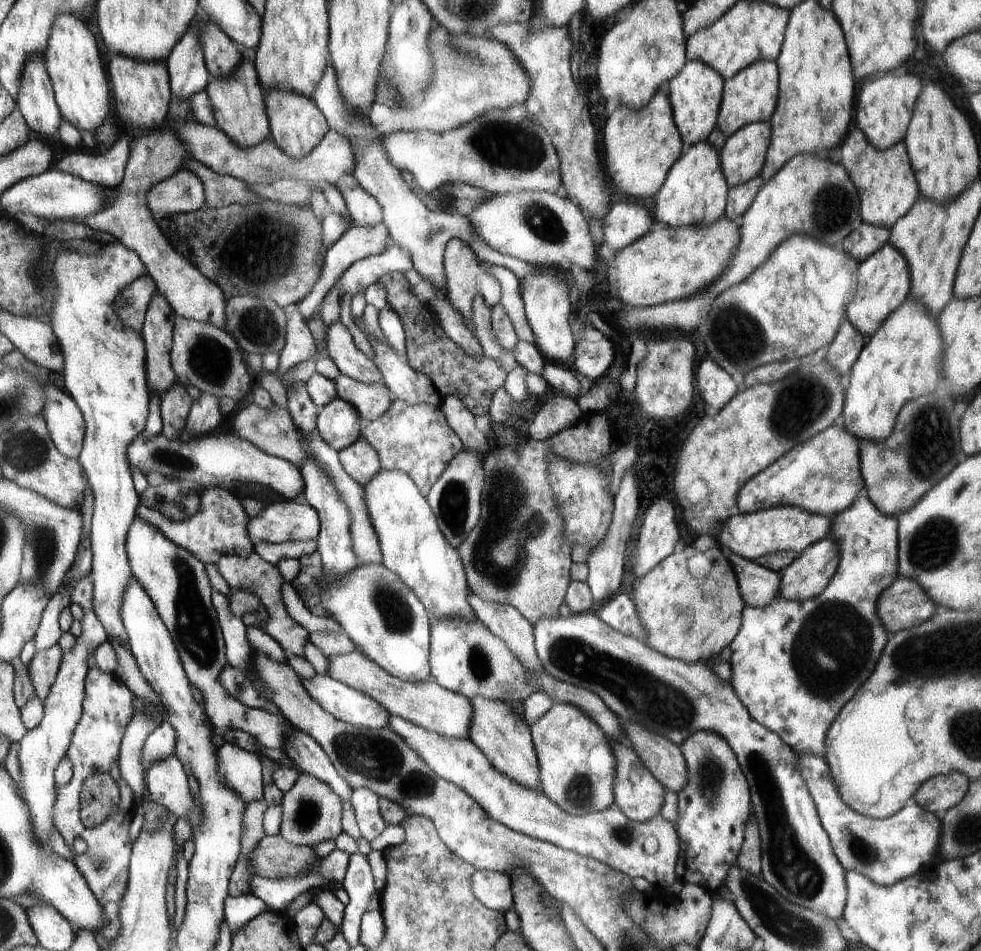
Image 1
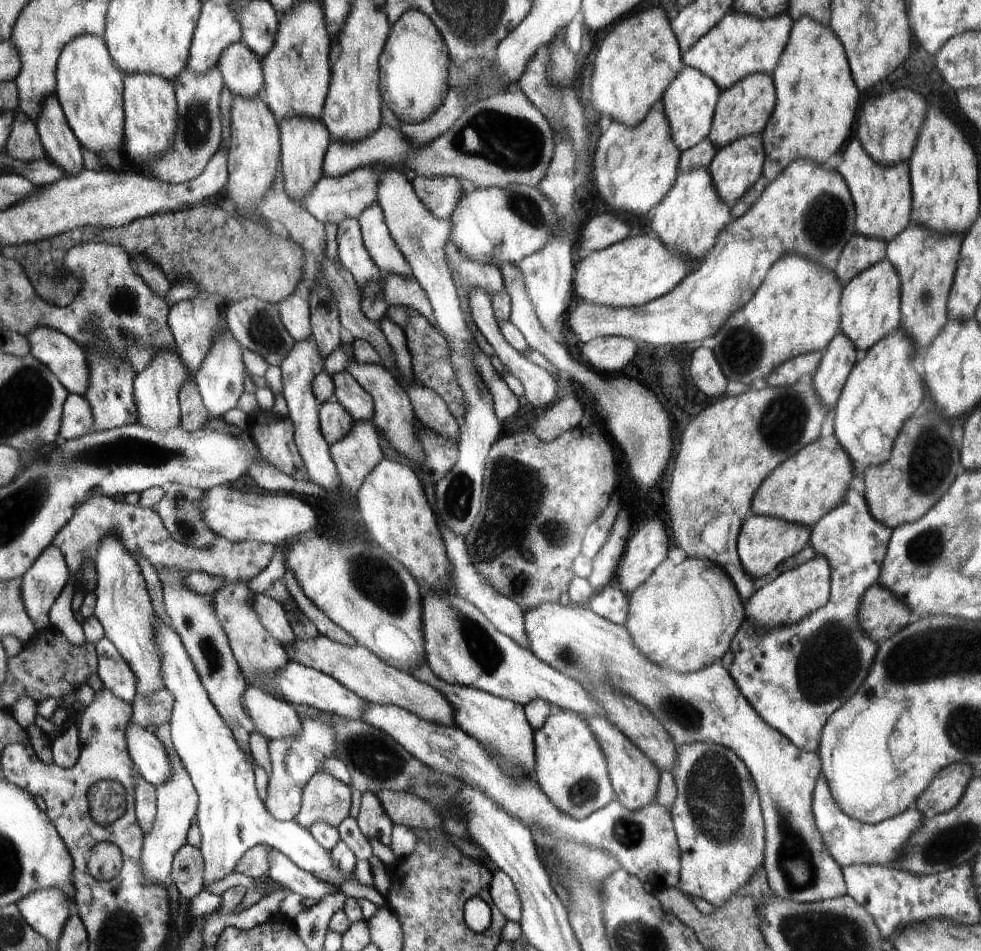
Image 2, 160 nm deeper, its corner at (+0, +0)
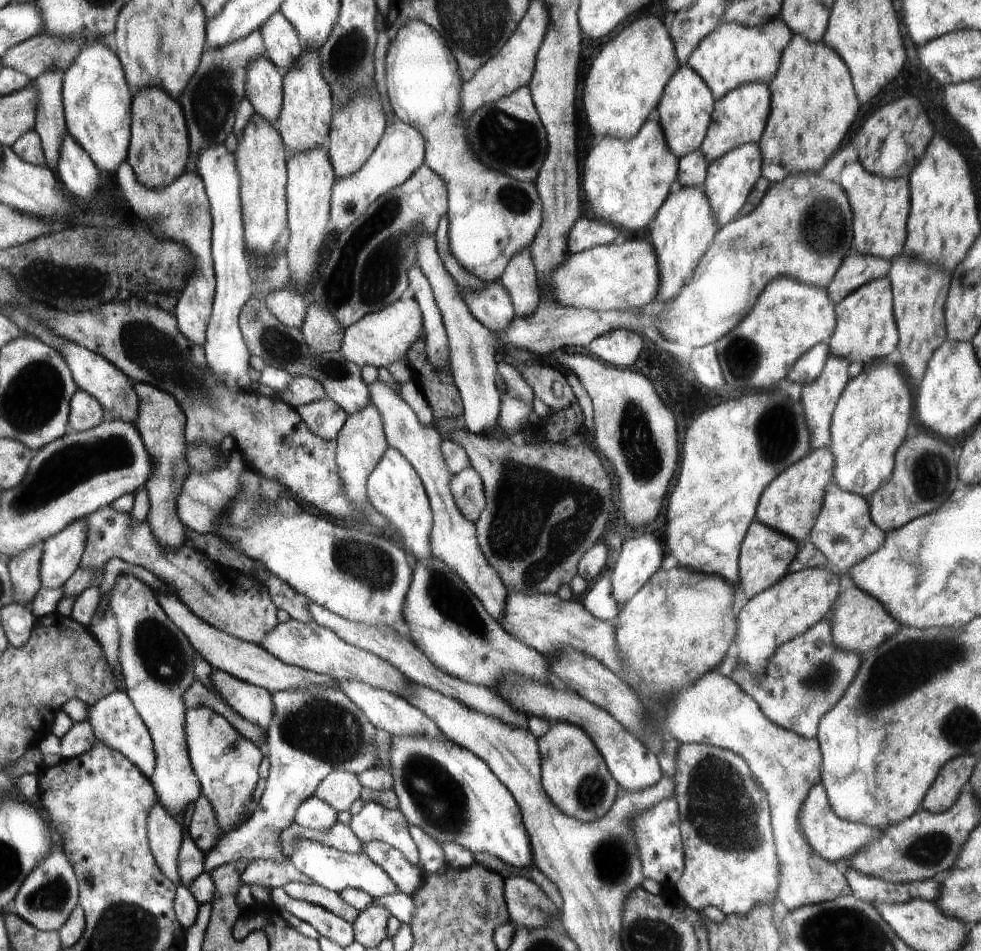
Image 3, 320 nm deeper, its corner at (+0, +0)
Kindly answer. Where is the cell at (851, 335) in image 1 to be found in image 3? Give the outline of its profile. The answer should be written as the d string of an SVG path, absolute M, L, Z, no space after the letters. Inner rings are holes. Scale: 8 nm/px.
M830 355L820 376L802 387L801 403L809 426L811 450L831 445L831 420L838 399L847 387L847 360Z

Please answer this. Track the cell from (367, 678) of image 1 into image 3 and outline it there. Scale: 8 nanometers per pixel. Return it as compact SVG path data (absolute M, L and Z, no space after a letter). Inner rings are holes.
M289 618L286 622L279 622L279 626L264 638L264 644L261 647L286 664L329 676L331 679L358 679L360 682L383 688L398 696L409 693L410 682L395 666L366 649L348 644L332 632L332 629L324 628L313 620L303 623Z

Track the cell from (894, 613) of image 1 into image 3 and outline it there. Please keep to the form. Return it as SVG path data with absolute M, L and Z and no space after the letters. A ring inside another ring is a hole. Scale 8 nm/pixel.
M848 577L839 579L840 594L839 603L833 612L831 629L835 644L845 651L852 651L858 656L864 656L866 652L878 648L884 640L888 640L900 624L873 596L860 590Z

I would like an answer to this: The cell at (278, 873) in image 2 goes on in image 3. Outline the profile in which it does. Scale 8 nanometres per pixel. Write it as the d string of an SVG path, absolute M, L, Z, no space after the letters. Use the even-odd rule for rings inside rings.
M312 685L302 687L300 691L287 688L284 691L274 691L271 694L273 715L267 728L267 757L269 760L269 773L266 777L265 789L262 792L256 810L249 819L230 834L222 835L216 844L204 853L204 871L211 873L219 866L236 862L240 859L253 861L268 859L281 863L286 859L282 856L279 835L284 828L294 823L296 812L308 798L315 794L318 786L336 769L360 774L364 770L376 768L379 756L377 755L377 742L375 739L375 725L364 716L362 709L355 705L340 689L329 686Z

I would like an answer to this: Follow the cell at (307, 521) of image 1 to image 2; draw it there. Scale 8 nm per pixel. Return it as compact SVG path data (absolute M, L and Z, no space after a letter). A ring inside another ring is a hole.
M220 485L203 491L198 508L206 526L218 537L230 542L256 541L280 544L287 538L313 532L316 529L315 512L306 500L297 495L242 492L229 485Z

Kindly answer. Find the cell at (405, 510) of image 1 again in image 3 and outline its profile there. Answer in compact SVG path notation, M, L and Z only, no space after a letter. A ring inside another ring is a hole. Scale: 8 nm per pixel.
M389 446L378 466L371 472L370 478L367 479L367 501L372 504L374 510L391 522L392 536L400 533L405 550L414 556L414 560L433 556L431 548L433 512L430 495L411 461L399 450Z

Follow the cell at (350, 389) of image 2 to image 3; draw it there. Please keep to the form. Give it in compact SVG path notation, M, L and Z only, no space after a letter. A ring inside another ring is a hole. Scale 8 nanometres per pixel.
M253 296L239 316L239 327L252 355L263 358L266 365L284 369L293 377L310 377L320 382L324 387L325 396L345 410L347 415L354 415L370 404L370 388L362 380L359 365L344 358L340 351L320 356L310 355L302 329L292 328L280 322L266 302Z

